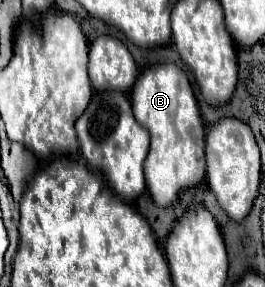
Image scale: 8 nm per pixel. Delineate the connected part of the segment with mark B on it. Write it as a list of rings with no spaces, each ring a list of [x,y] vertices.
[[[164,63],[144,71],[138,77],[138,81],[132,87],[130,99],[138,123],[152,137],[150,153],[144,163],[148,191],[154,203],[168,207],[174,203],[182,189],[200,183],[206,173],[204,145],[190,145],[192,141],[204,141],[204,123],[192,85],[180,67],[176,67],[174,63]]]

